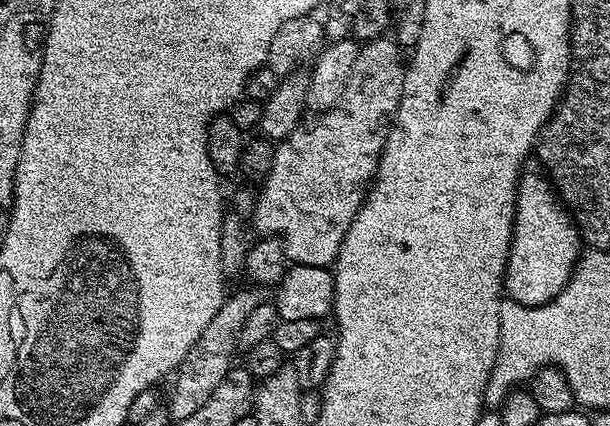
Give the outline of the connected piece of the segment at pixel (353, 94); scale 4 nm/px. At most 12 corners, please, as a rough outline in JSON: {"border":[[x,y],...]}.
{"border":[[360,46],[340,102],[272,151],[250,222],[331,267],[396,121],[406,58]]}

